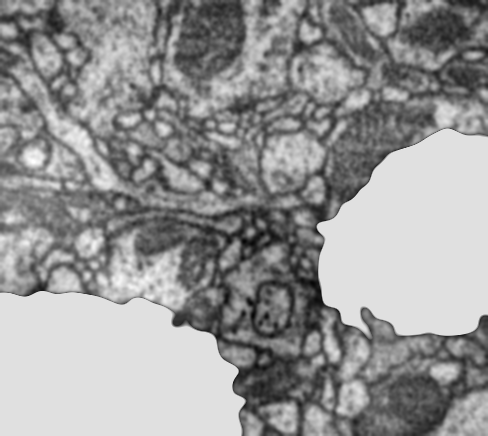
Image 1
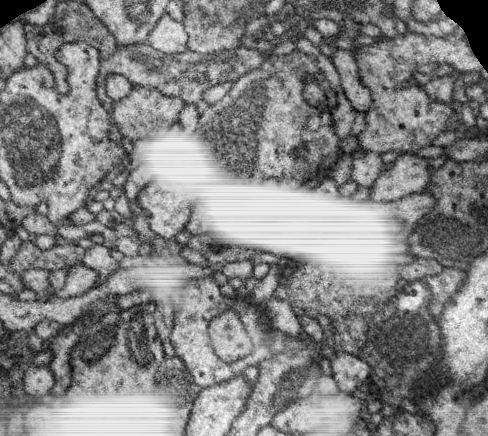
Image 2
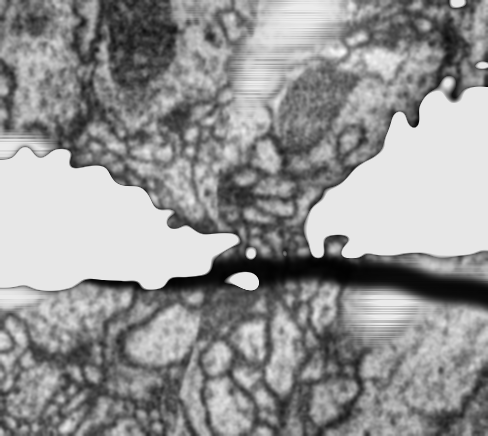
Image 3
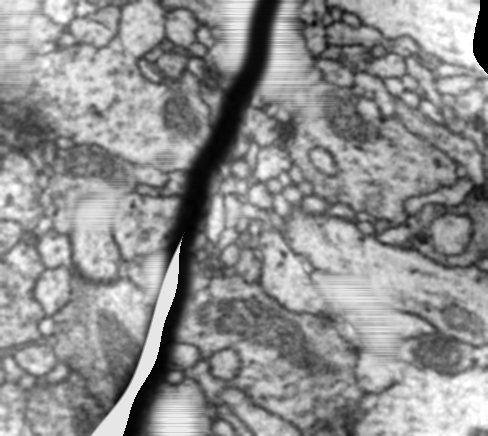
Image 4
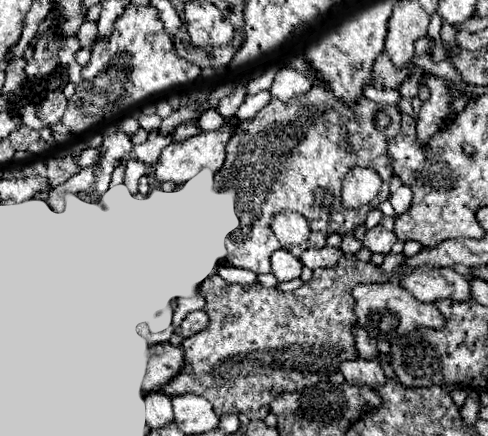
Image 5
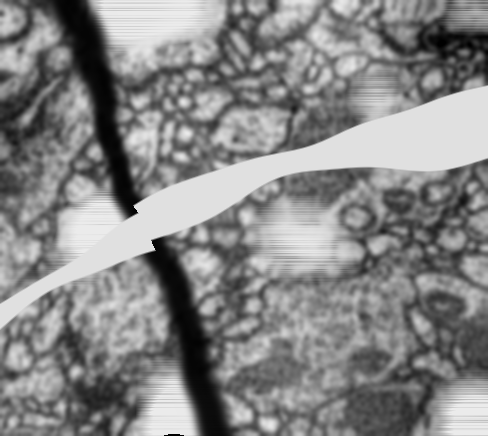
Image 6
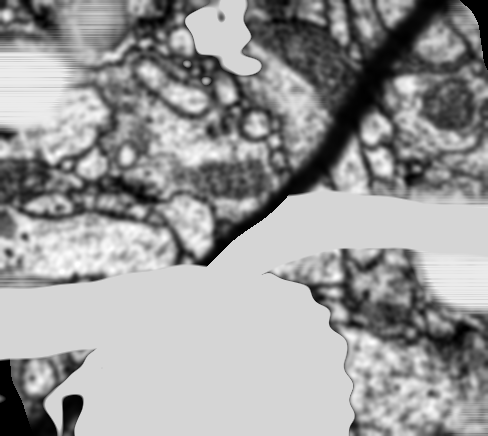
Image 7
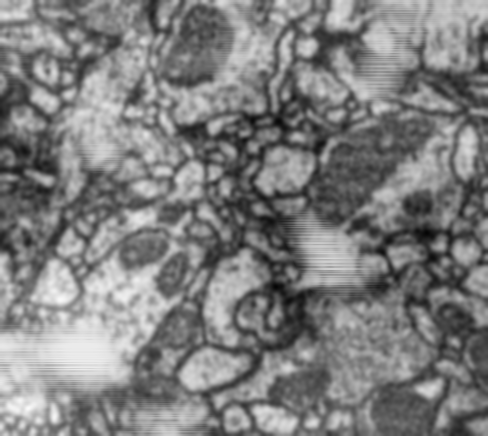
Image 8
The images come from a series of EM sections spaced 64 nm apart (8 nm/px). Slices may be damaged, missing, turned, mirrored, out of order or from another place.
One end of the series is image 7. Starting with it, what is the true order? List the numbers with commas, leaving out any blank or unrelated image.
7, 4, 5, 6, 8, 2, 1, 3

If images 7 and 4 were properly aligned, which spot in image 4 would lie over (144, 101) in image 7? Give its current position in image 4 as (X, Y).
(292, 413)

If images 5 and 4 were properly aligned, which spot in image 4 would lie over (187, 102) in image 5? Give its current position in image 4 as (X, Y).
(319, 234)

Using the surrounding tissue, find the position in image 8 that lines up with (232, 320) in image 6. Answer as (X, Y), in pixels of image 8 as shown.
(272, 326)

